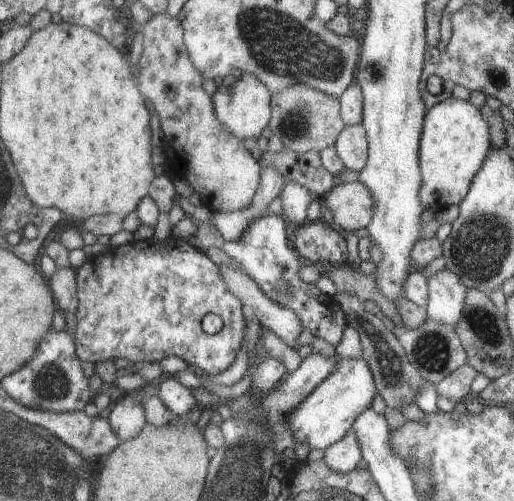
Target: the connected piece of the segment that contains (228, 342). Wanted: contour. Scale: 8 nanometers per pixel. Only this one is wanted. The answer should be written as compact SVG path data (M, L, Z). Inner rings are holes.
M173 235L165 238L163 242L157 242L155 239L144 239L142 241L133 241L125 243L118 247L108 247L106 250L97 253L96 255L86 255L85 260L79 265L79 268L74 269L75 271L75 282L76 282L76 297L77 306L74 310L75 318L75 330L74 330L74 347L75 354L81 363L97 364L102 360L112 360L116 362L118 359L125 359L130 363L137 361L147 361L158 363L162 358L167 356L177 356L184 360L187 365L194 364L207 374L219 374L226 368L231 366L239 348L241 348L241 340L244 338L245 319L241 313L241 301L225 286L223 279L220 275L220 270L204 253L197 247L178 239ZM208 312L217 314L222 320L221 329L213 334L209 335L201 328L201 318Z

